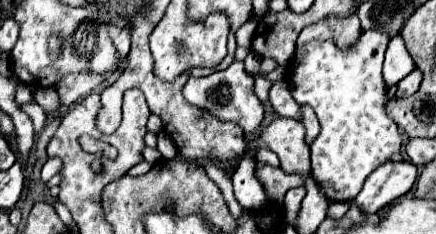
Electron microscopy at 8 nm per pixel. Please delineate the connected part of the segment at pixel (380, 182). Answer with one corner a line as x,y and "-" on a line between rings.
386,162
378,166
364,182
354,204
364,214
376,214
390,202
404,196
416,182
418,170
410,162

